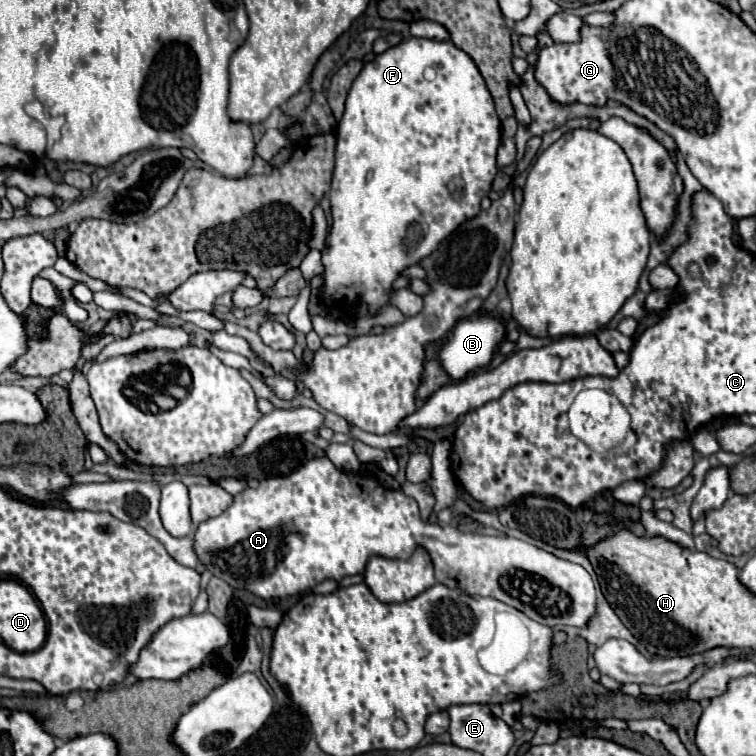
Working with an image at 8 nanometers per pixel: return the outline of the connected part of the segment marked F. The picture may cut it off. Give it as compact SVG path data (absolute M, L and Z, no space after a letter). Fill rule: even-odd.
M406 35L400 45L390 47L382 55L376 55L370 63L366 63L356 77L348 99L346 99L346 111L338 123L336 129L336 167L334 167L334 177L332 177L332 189L330 189L330 201L332 201L332 217L334 225L328 237L328 245L322 251L322 263L324 263L324 287L322 287L322 297L330 303L344 303L348 309L352 309L360 299L368 303L370 311L376 311L380 305L388 303L390 297L390 287L392 281L400 275L400 271L406 265L416 265L422 257L430 255L438 243L450 235L460 223L466 219L472 219L480 211L480 201L482 197L488 195L492 179L498 171L496 165L496 149L500 143L500 119L494 109L494 101L490 91L486 89L486 83L470 59L462 49L454 47L452 41L436 41L436 39L422 39L422 37L410 37ZM352 287L358 287L358 295L350 293Z

